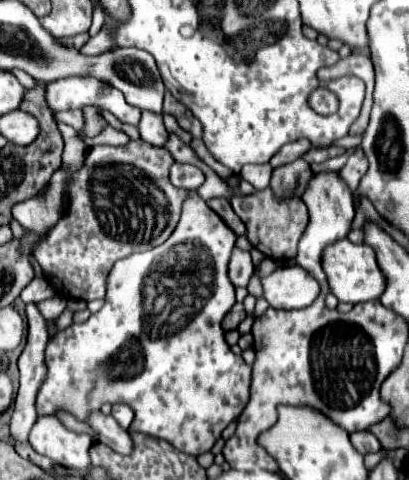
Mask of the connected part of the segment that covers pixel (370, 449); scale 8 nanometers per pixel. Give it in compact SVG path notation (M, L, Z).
M358 431L358 433L350 433L350 441L356 445L356 449L360 451L360 453L364 453L364 455L368 455L368 453L376 453L376 451L380 451L382 449L382 445L380 445L380 441L376 439L376 435L374 433L370 433L370 431Z

